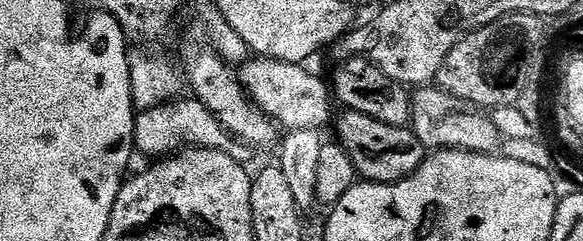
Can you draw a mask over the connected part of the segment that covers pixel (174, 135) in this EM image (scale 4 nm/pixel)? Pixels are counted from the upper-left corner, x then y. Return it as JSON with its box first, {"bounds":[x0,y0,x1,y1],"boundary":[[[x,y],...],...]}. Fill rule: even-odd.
{"bounds":[134,96,256,166],"boundary":[[[187,96],[188,98],[176,98],[166,101],[158,107],[143,109],[134,120],[134,144],[135,149],[141,153],[161,155],[171,144],[180,142],[182,146],[218,149],[244,166],[256,156],[255,149],[242,140],[230,135],[219,124],[219,120],[197,100],[197,97]],[[162,152],[162,153],[160,153]]]}

